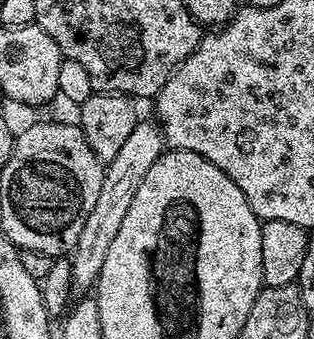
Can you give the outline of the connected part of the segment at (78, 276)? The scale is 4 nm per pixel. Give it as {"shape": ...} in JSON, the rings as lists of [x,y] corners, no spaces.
{"shape":[[[143,119],[133,129],[129,138],[125,139],[124,146],[117,151],[116,158],[106,164],[96,204],[89,211],[89,216],[85,219],[84,226],[81,227],[79,239],[69,255],[73,267],[73,285],[78,290],[79,288],[90,290],[98,282],[101,267],[105,263],[105,256],[109,253],[109,246],[113,243],[114,236],[118,234],[118,228],[121,227],[130,204],[133,203],[137,188],[164,149],[162,129],[156,122]]]}

